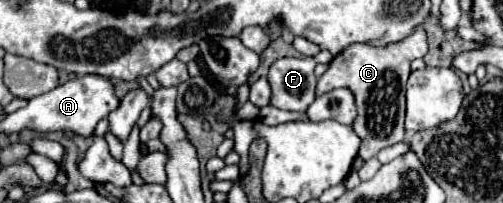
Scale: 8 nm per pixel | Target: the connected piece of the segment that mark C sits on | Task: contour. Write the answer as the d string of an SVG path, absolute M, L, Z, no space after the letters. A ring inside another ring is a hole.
M416 28L408 38L396 42L392 46L376 48L376 46L348 46L348 50L340 52L332 62L330 68L318 78L316 94L324 94L326 90L334 88L350 88L356 94L358 118L352 124L356 134L362 140L360 156L364 160L376 156L382 148L392 146L404 140L404 90L406 80L410 76L410 62L414 58L422 58L426 54L426 30Z

